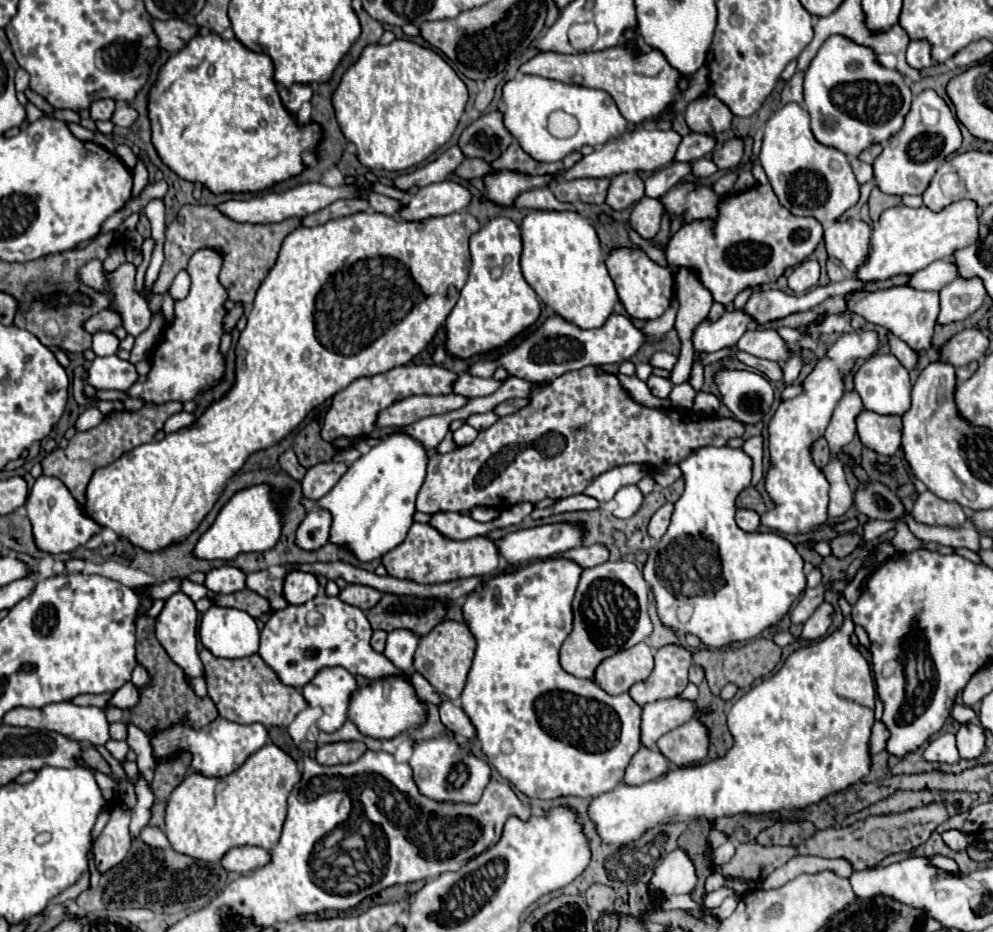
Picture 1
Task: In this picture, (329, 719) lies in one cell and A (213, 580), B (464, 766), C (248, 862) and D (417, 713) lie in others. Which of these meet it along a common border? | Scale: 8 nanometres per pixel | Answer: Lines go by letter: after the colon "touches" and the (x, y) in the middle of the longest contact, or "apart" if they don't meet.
A: apart
B: apart
C: apart
D: touches (349, 702)

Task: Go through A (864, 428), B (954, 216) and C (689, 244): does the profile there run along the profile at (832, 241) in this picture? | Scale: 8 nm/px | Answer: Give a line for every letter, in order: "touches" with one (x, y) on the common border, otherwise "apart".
A: apart
B: touches (867, 253)
C: touches (823, 232)

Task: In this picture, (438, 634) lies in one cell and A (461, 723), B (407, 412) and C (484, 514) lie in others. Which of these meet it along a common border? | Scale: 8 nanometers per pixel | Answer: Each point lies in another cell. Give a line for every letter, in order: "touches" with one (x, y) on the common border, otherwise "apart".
A: touches (450, 699)
B: apart
C: apart

